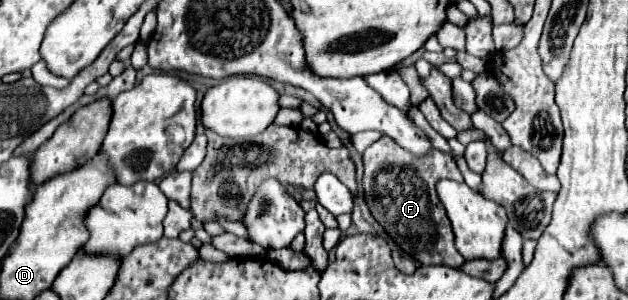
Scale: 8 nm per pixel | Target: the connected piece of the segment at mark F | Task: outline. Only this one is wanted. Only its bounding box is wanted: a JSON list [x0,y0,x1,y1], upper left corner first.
[362,137,464,267]

